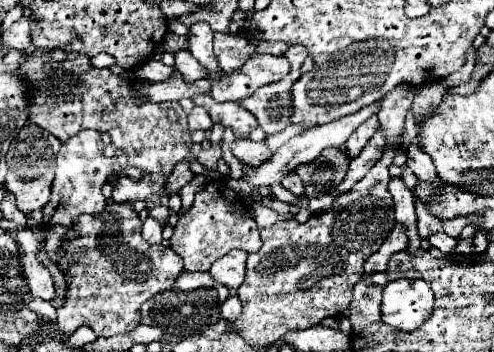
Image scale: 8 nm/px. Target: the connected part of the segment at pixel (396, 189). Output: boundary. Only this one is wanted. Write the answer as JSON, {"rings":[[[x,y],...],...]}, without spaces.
{"rings":[[[391,179],[389,183],[389,191],[393,195],[393,203],[395,203],[395,221],[403,223],[403,227],[407,227],[407,237],[409,237],[409,245],[405,251],[411,251],[411,255],[415,255],[415,251],[421,249],[421,239],[417,233],[417,217],[415,217],[415,205],[413,205],[413,195],[411,191],[405,189],[401,179]]]}

